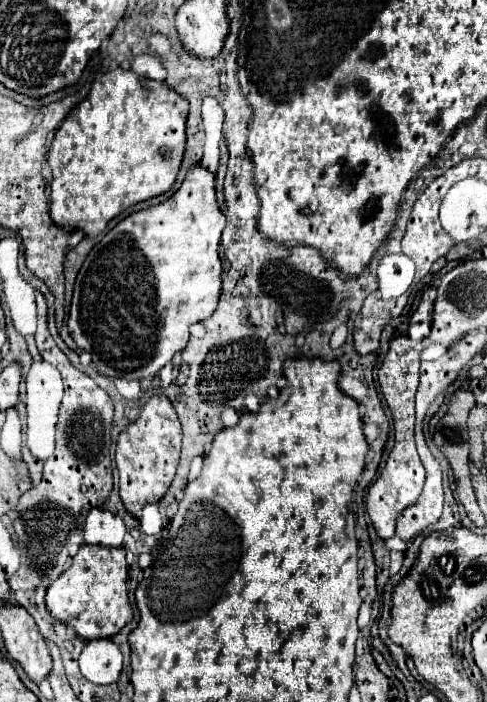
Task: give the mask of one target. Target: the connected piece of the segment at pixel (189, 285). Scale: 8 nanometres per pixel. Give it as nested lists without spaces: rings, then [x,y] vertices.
[[[191,167],[191,171],[187,173],[183,185],[179,187],[179,191],[165,203],[153,205],[149,209],[141,209],[129,217],[125,217],[123,221],[119,221],[107,235],[103,235],[103,239],[91,249],[91,253],[87,255],[83,267],[79,269],[79,275],[75,279],[75,289],[73,289],[73,299],[71,299],[71,307],[69,307],[69,335],[73,337],[73,341],[77,343],[79,349],[91,353],[93,357],[93,365],[97,367],[99,373],[115,379],[115,377],[125,377],[125,379],[145,379],[145,377],[153,377],[157,375],[157,371],[169,363],[173,359],[175,353],[181,353],[189,341],[189,327],[193,323],[205,321],[211,317],[211,313],[217,307],[219,301],[219,293],[221,293],[221,259],[219,259],[219,241],[221,241],[221,233],[225,227],[225,217],[219,211],[217,199],[215,199],[215,175],[205,169],[205,167]]]

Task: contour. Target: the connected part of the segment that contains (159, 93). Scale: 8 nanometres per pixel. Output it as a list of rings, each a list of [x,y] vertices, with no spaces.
[[[121,67],[109,69],[97,77],[87,99],[81,101],[61,123],[47,153],[47,163],[53,175],[49,183],[49,213],[59,227],[79,229],[87,237],[97,237],[113,217],[131,205],[167,193],[175,183],[185,153],[189,101],[165,83],[155,81],[155,89],[149,89],[149,83],[153,81],[139,77],[133,71],[123,71]]]

